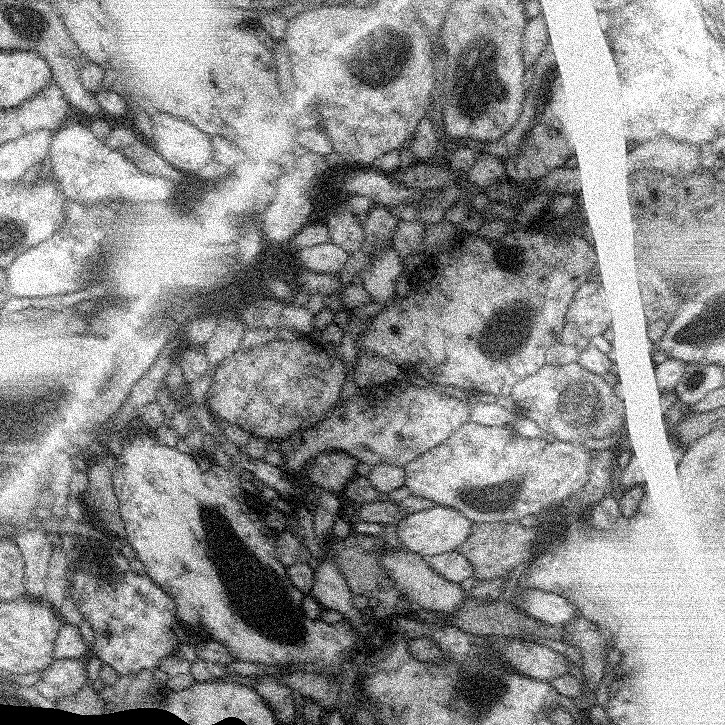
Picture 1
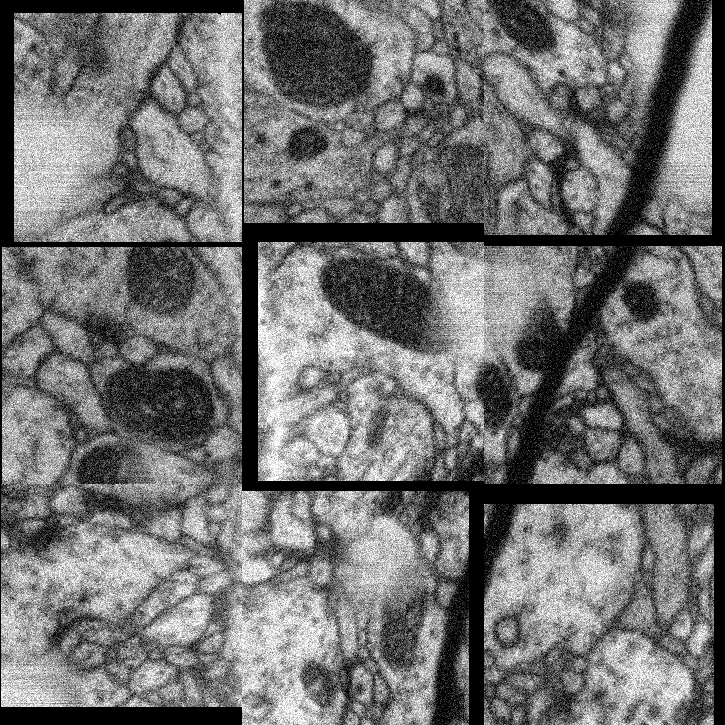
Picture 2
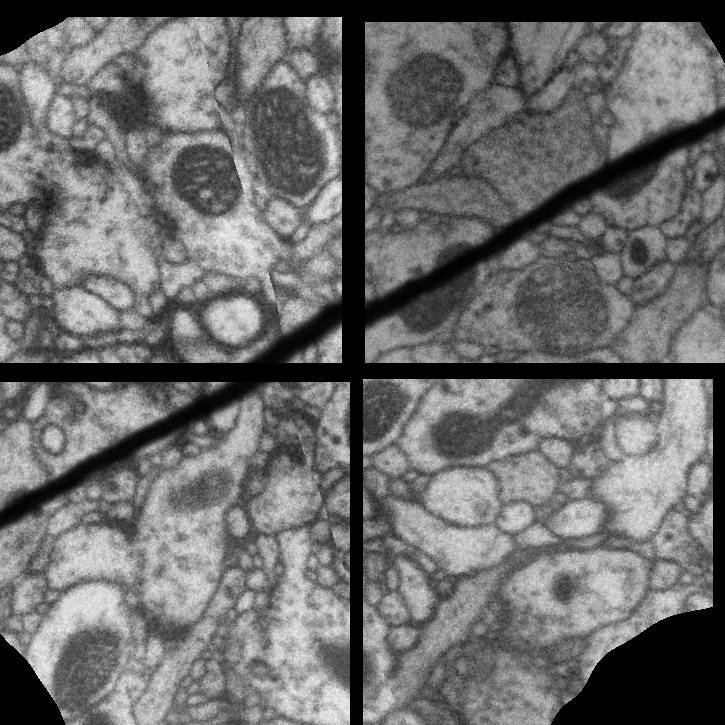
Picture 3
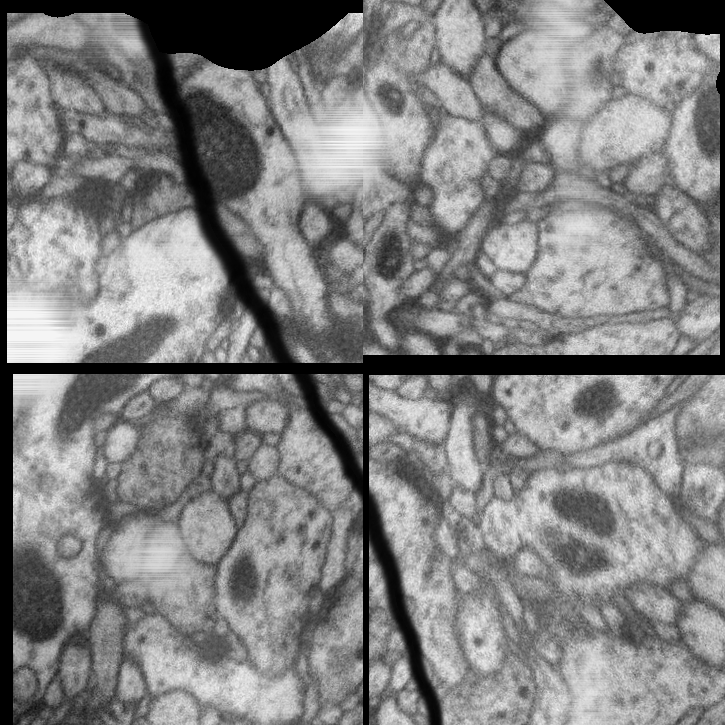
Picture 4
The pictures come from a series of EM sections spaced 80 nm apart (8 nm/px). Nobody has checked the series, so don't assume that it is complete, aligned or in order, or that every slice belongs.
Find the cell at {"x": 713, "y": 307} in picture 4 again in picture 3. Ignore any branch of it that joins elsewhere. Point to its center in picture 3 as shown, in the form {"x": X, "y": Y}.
{"x": 63, "y": 114}

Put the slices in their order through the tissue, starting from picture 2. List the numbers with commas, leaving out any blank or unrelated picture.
2, 3, 1, 4

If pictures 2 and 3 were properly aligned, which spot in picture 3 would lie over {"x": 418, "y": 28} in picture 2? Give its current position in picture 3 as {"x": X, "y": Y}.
{"x": 682, "y": 218}

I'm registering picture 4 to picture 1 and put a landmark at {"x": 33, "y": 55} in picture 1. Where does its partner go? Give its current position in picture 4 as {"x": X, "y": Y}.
{"x": 556, "y": 92}

